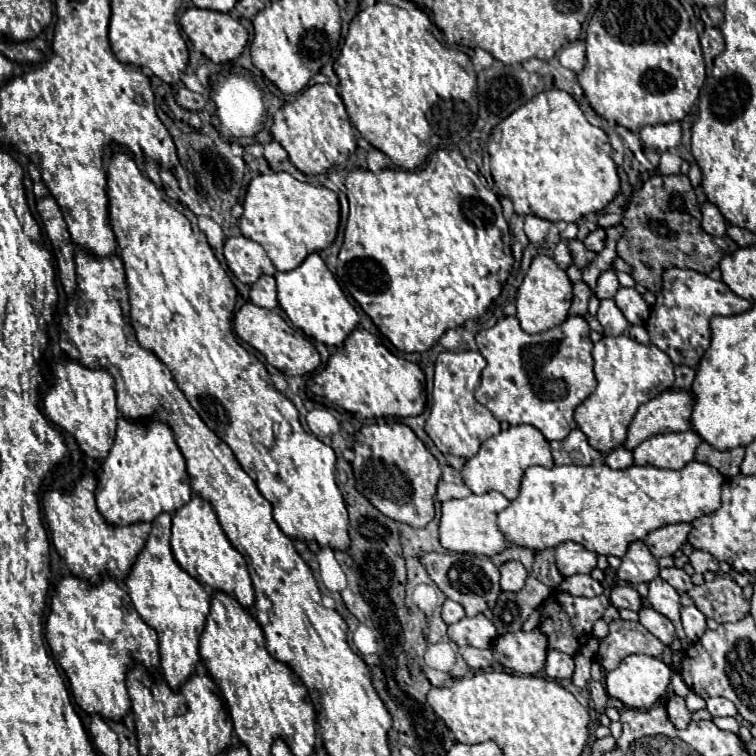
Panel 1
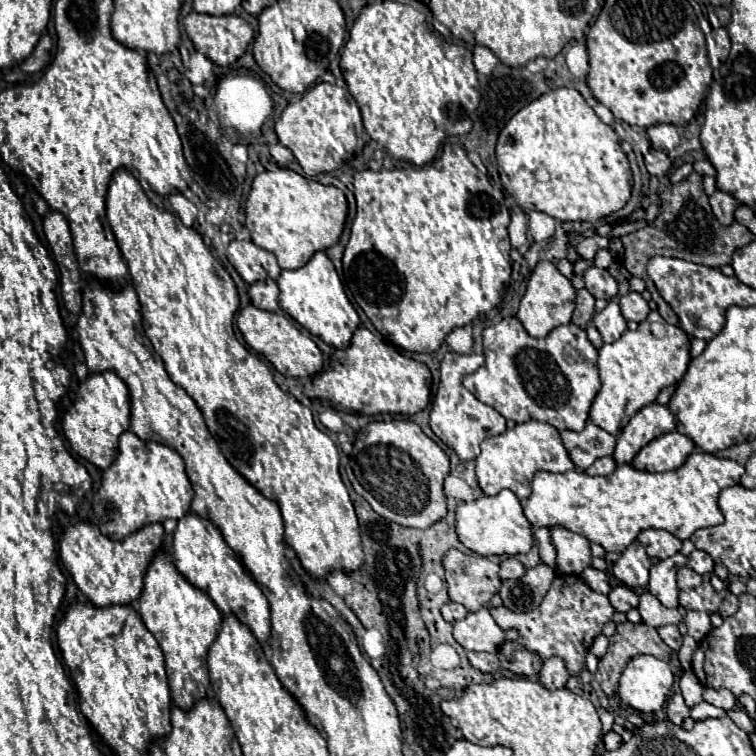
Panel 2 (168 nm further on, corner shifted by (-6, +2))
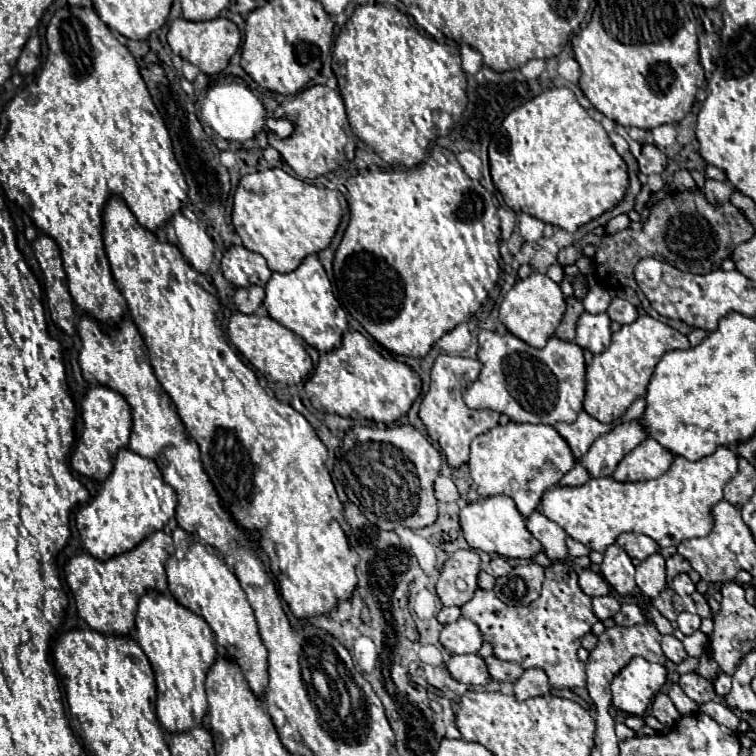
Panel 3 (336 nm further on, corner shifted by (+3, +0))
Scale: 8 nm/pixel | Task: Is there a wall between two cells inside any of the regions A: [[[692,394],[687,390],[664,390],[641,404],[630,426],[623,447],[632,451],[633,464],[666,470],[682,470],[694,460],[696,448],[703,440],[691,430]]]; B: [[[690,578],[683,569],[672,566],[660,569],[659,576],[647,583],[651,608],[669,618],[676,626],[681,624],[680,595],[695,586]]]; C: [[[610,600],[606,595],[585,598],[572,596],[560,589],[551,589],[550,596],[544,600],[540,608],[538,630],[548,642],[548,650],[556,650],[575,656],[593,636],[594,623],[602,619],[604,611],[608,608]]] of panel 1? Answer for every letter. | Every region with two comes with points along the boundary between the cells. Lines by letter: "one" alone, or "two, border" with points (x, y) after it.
A: two, border (690, 429), (651, 435), (646, 437), (632, 451)
B: two, border (659, 576), (665, 579), (679, 595)
C: one

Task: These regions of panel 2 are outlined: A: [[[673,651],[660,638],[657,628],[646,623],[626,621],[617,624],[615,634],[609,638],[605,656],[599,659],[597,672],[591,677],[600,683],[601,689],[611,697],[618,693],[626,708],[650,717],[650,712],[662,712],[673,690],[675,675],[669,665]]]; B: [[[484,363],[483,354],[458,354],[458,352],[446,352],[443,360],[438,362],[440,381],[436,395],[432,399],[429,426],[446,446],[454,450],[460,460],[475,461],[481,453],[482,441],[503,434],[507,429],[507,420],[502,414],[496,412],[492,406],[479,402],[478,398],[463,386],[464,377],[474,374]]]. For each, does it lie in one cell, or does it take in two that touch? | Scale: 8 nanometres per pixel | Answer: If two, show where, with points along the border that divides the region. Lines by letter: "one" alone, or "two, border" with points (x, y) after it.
A: two, border (667, 662), (647, 653), (634, 655), (619, 675), (617, 692)
B: one

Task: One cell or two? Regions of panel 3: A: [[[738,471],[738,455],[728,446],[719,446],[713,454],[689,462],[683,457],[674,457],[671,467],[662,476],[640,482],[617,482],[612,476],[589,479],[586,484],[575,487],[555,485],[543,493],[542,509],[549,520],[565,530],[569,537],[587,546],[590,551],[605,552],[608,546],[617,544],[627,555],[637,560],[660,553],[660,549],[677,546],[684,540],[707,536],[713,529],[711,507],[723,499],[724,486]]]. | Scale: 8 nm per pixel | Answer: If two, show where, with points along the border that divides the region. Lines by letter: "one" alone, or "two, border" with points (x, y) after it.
A: two, border (615, 543), (614, 540), (621, 533), (631, 531), (648, 535), (660, 548)

